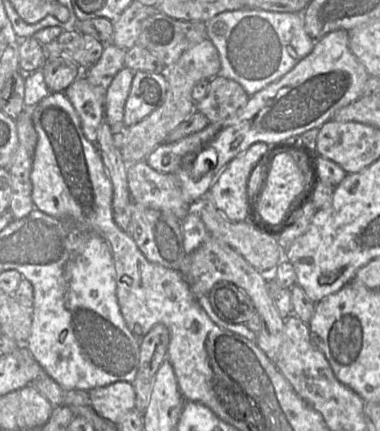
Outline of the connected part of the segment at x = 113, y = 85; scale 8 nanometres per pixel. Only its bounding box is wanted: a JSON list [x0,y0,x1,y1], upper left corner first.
[105,67,134,131]

